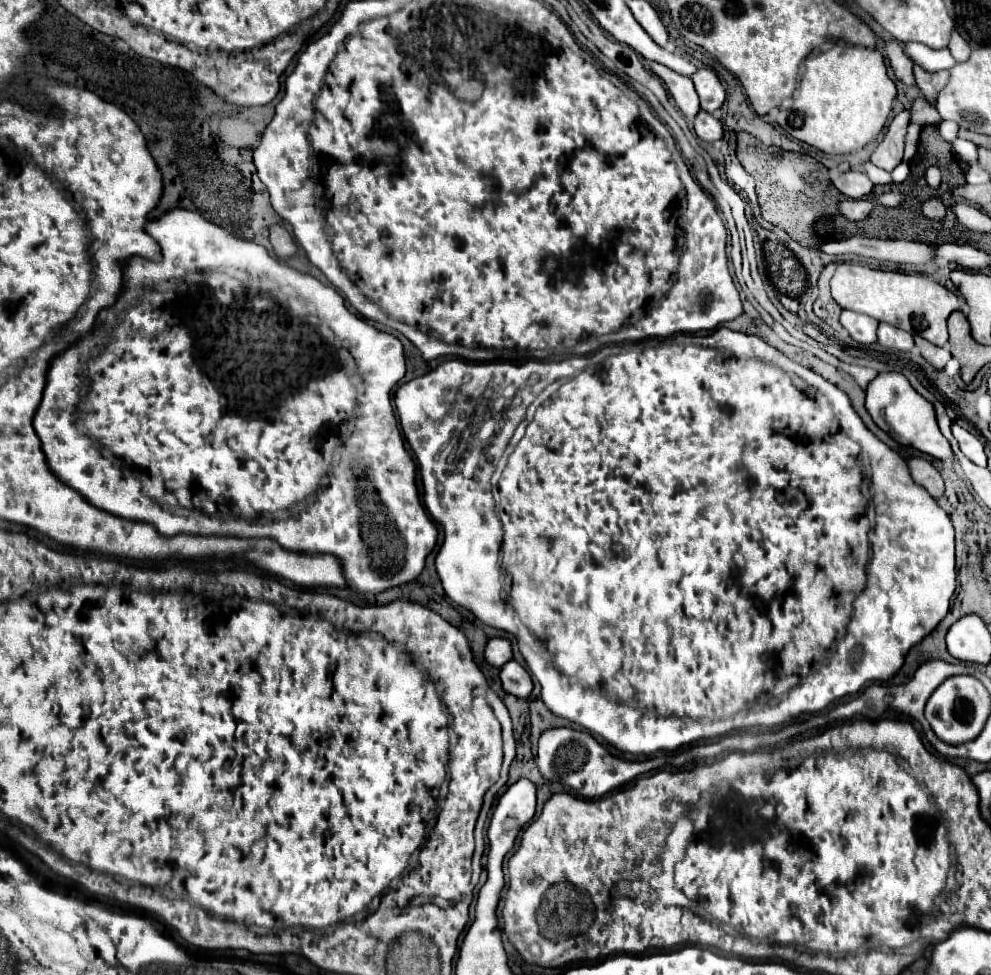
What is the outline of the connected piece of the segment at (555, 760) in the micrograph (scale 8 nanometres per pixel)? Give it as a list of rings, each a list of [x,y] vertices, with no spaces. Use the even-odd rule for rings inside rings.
[[[550,728],[538,740],[536,762],[538,762],[540,774],[546,780],[558,782],[584,798],[600,798],[600,796],[620,788],[622,784],[634,780],[636,776],[640,776],[644,772],[666,766],[668,758],[656,756],[646,762],[628,762],[628,760],[612,756],[588,732],[580,732],[580,730],[572,730],[572,728]]]

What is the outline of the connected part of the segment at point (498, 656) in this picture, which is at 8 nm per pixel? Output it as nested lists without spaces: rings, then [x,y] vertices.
[[[490,638],[486,644],[486,652],[484,652],[488,664],[500,668],[504,666],[508,660],[512,660],[512,646],[510,640],[506,638]]]

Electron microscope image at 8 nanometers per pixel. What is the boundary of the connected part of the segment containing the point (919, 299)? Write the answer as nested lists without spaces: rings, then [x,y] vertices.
[[[842,262],[838,264],[832,280],[832,298],[846,310],[862,312],[878,322],[884,320],[902,320],[894,322],[894,326],[910,332],[920,334],[922,338],[930,340],[936,346],[948,344],[948,330],[946,330],[946,318],[950,312],[958,310],[958,296],[944,288],[942,284],[922,276],[922,274],[902,274],[902,272],[890,272],[890,270],[874,270],[860,264]]]

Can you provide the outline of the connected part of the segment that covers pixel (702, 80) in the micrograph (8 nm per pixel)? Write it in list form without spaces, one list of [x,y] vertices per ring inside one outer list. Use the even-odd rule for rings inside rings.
[[[700,68],[692,76],[692,80],[694,80],[696,92],[700,96],[702,110],[712,114],[714,110],[722,108],[722,104],[724,104],[724,88],[722,88],[718,76],[710,68]]]

